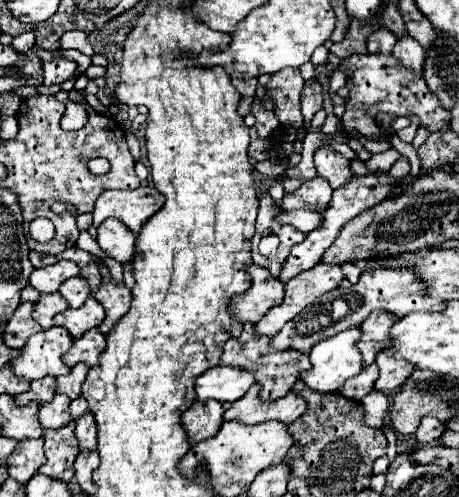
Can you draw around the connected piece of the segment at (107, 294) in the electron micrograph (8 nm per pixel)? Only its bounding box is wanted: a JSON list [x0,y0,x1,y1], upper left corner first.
[94,281,130,335]

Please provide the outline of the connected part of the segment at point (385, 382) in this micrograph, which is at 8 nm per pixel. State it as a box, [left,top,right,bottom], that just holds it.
[374,351,414,393]

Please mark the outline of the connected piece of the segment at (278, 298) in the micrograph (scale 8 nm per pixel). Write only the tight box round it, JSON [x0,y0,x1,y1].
[230,265,284,323]

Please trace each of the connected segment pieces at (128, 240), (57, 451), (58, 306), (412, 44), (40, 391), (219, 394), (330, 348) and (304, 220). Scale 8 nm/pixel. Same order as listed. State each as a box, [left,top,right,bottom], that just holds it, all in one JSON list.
[[96,219,136,263],[40,423,80,481],[32,293,68,329],[392,35,426,73],[16,377,56,405],[196,365,252,403],[302,327,362,393],[278,211,324,233]]

